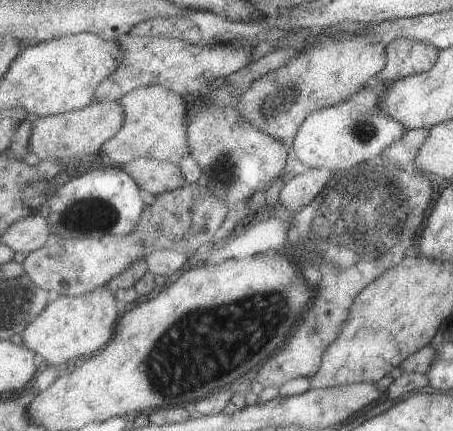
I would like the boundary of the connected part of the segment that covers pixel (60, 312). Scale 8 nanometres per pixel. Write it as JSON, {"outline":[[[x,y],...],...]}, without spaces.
{"outline":[[[106,286],[81,296],[60,295],[26,328],[26,332],[23,332],[21,335],[23,344],[32,351],[42,355],[45,359],[45,365],[49,367],[65,364],[65,362],[75,360],[79,356],[95,355],[114,339],[120,308],[118,297]]]}

